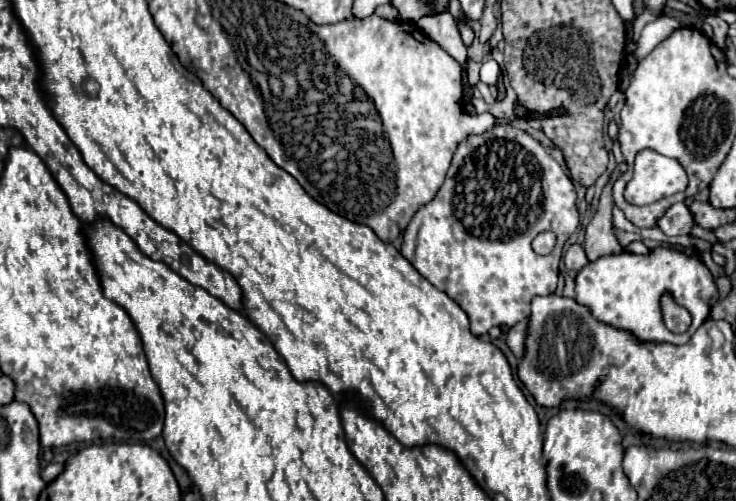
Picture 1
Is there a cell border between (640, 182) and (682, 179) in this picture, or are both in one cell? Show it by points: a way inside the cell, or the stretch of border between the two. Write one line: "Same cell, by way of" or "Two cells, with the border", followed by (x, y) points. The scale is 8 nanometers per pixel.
Same cell, by way of (662, 178)

